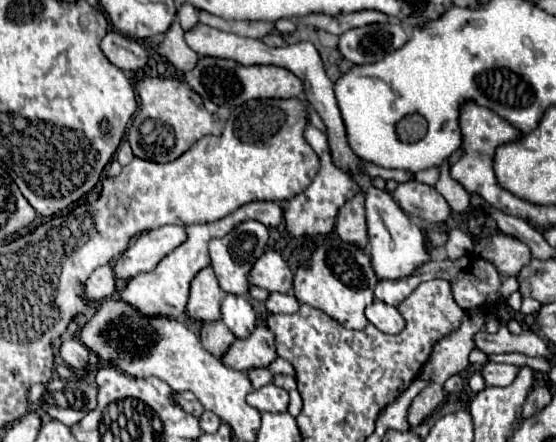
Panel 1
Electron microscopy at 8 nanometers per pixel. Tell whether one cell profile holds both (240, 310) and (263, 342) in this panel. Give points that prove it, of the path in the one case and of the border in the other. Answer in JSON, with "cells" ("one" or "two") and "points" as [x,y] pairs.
{"cells":"two","points":[[236,339],[247,339],[255,331],[256,325],[258,323]]}

